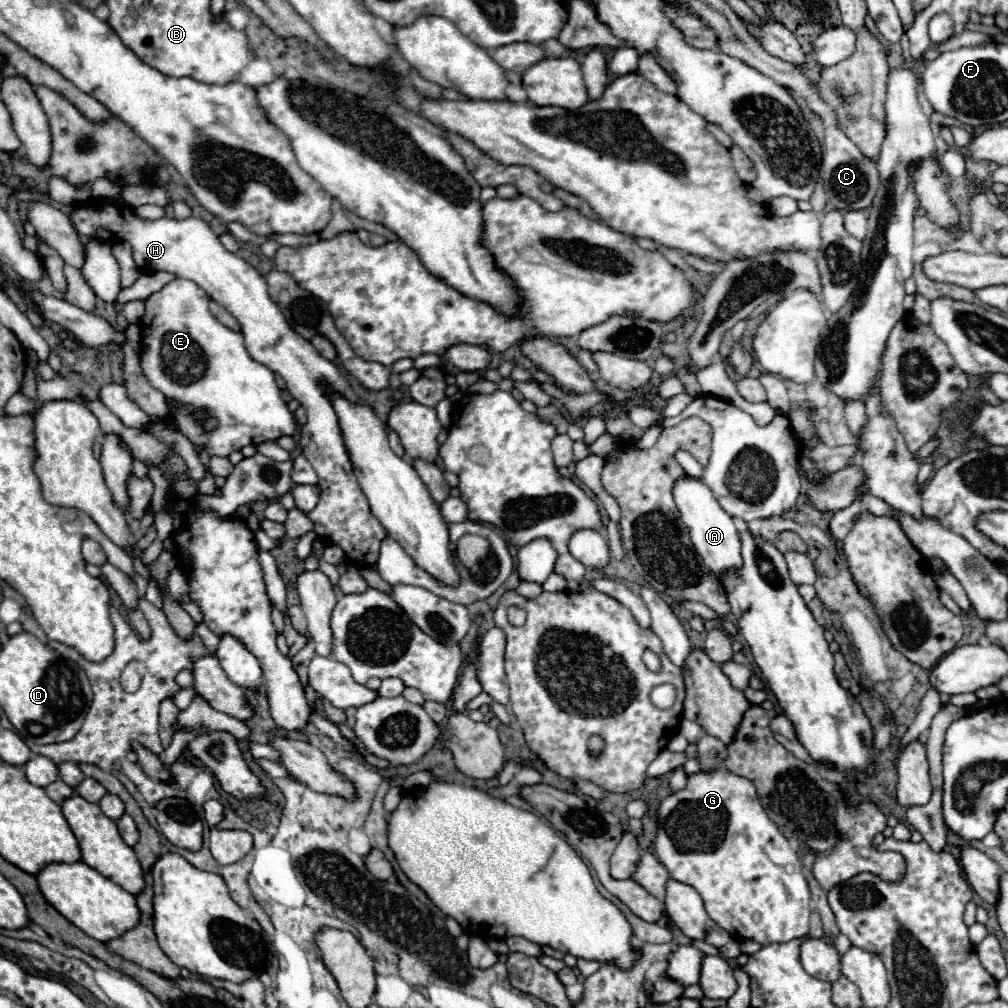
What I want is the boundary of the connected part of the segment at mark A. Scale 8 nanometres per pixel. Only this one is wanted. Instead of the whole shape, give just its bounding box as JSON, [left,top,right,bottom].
[674,476,742,578]

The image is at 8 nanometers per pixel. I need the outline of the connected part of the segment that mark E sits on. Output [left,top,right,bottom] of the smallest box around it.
[140,278,296,456]

